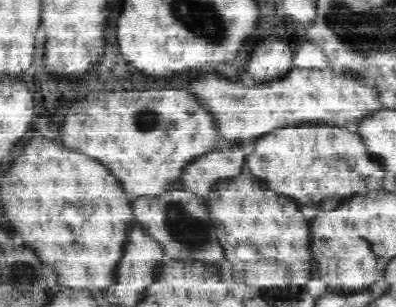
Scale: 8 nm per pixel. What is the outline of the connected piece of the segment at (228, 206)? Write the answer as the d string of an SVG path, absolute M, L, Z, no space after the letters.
M241 174L235 179L231 179L229 181L225 181L225 185L219 186L218 190L215 190L215 193L211 193L209 201L205 199L207 203L211 205L210 210L215 211L213 213L213 218L217 221L218 224L218 237L219 241L223 243L226 248L226 256L229 261L235 265L235 279L237 279L237 283L243 283L243 285L249 286L251 290L261 289L262 287L269 287L271 289L271 285L277 285L279 283L279 277L287 277L289 275L289 279L287 281L291 281L291 285L305 285L311 277L313 277L313 265L315 262L317 264L317 259L314 258L314 246L313 246L313 228L311 225L311 221L303 219L303 215L301 215L301 211L299 211L299 205L295 205L295 201L293 199L289 199L289 197L285 197L285 195L277 195L275 191L269 188L265 188L263 185L259 185L257 181L255 181L255 177L245 177L245 175Z

